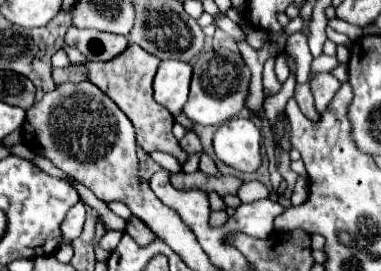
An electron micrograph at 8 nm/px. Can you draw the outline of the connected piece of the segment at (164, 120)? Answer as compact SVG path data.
M129 43L129 47L115 59L105 61L105 63L83 63L83 67L87 69L87 79L97 85L109 99L113 99L117 103L117 107L131 119L133 127L135 127L135 137L137 137L137 145L145 151L163 151L169 153L173 157L179 159L179 163L183 165L187 161L187 153L183 151L183 147L179 145L179 141L173 137L171 127L175 123L173 115L159 105L153 99L153 77L157 73L159 67L159 57L153 57L151 53L147 53L145 49L141 49L135 43Z

